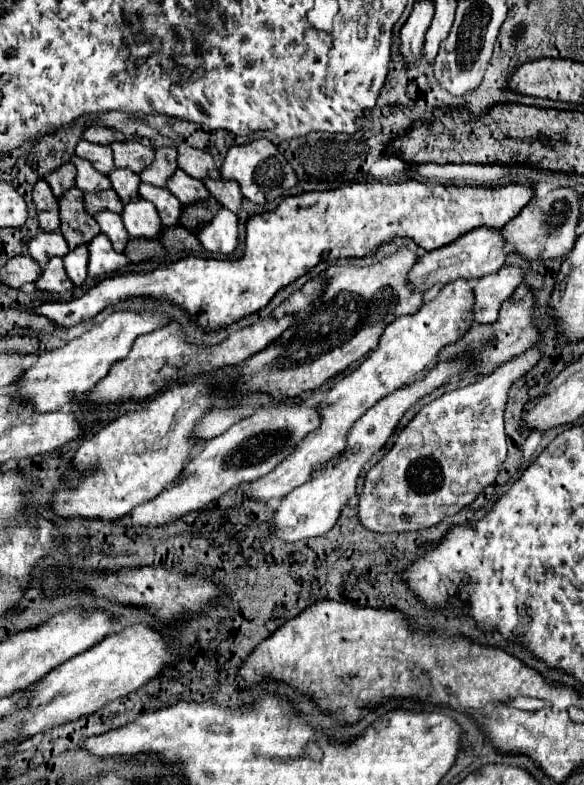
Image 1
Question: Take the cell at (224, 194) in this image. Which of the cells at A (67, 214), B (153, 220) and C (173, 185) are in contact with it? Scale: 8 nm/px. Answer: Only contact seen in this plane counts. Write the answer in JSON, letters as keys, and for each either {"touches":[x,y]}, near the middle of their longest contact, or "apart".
{"A":"apart","B":"apart","C":{"touches":[207,189]}}

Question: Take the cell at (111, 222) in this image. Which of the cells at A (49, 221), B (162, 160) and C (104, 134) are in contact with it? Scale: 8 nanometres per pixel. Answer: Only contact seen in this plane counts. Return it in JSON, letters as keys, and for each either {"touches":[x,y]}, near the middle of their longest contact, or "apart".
{"A":"apart","B":"apart","C":"apart"}

